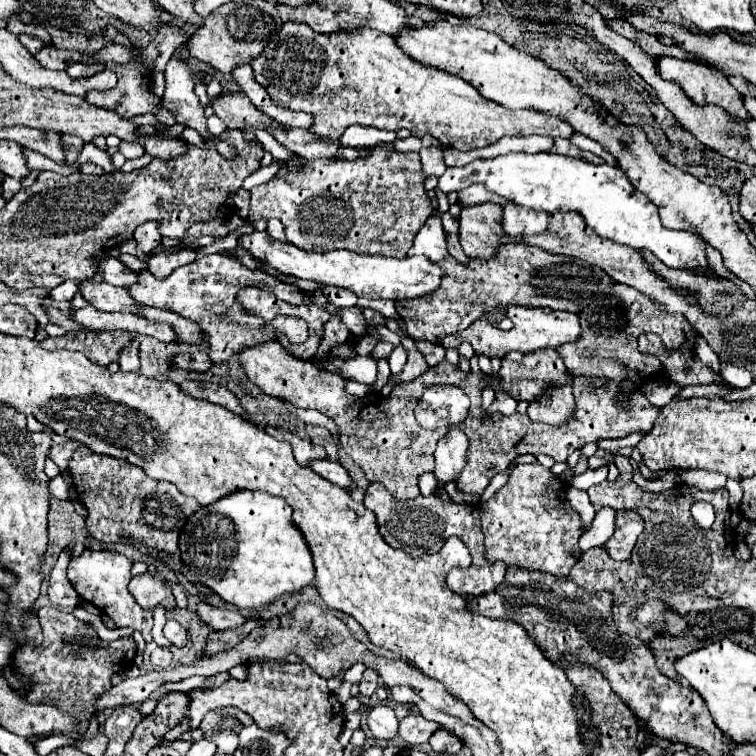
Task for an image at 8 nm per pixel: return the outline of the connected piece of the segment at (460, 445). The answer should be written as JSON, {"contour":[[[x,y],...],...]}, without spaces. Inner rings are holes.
{"contour":[[[451,429],[435,449],[435,479],[437,479],[437,491],[443,489],[447,483],[457,481],[463,467],[467,465],[467,449],[469,439],[463,431]]]}

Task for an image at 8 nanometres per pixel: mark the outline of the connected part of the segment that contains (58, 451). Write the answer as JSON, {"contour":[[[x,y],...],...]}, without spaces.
{"contour":[[[67,441],[67,443],[63,443],[63,445],[53,445],[51,451],[49,451],[49,457],[51,457],[51,461],[53,461],[61,471],[65,471],[65,469],[67,469],[67,463],[69,463],[69,459],[73,457],[73,453],[75,453],[77,447],[79,447],[77,441]]]}

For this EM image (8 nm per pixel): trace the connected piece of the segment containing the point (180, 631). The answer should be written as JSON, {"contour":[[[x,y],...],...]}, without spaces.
{"contour":[[[169,619],[163,627],[163,635],[175,645],[175,647],[185,647],[187,645],[187,631],[175,621],[175,619]]]}

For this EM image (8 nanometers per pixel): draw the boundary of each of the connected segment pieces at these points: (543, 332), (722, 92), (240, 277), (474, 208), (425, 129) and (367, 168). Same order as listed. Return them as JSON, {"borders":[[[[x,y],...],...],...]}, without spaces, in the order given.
{"borders":[[[[507,305],[497,317],[509,317],[513,321],[511,331],[501,331],[497,329],[491,321],[489,315],[481,315],[477,321],[473,321],[465,331],[447,335],[439,343],[449,349],[449,347],[459,347],[461,341],[467,341],[473,345],[477,355],[487,355],[487,357],[505,357],[509,351],[537,351],[537,349],[557,349],[563,343],[571,343],[579,339],[581,325],[579,325],[579,315],[577,313],[567,313],[567,311],[553,311],[553,309],[533,309],[533,307],[517,307],[517,305]]],[[[661,57],[657,61],[657,65],[659,65],[661,77],[667,79],[667,81],[677,83],[683,89],[683,93],[691,101],[695,101],[695,105],[719,105],[729,115],[733,115],[737,119],[745,119],[747,117],[747,111],[743,107],[743,99],[741,99],[739,91],[729,83],[729,79],[719,69],[703,65],[703,63],[697,63],[697,61],[681,61],[681,59],[673,59],[673,57]]],[[[205,255],[205,257],[197,259],[195,263],[173,271],[171,277],[167,277],[165,281],[155,279],[149,271],[141,271],[139,283],[131,285],[129,293],[135,301],[139,301],[143,305],[151,305],[151,307],[159,307],[159,309],[179,313],[181,317],[191,319],[197,325],[201,325],[201,329],[209,335],[209,343],[213,345],[213,349],[209,353],[213,363],[223,363],[231,355],[239,353],[241,349],[247,349],[247,347],[275,339],[276,333],[283,333],[293,345],[307,341],[309,331],[307,331],[305,321],[299,319],[299,317],[277,315],[273,321],[266,323],[257,315],[247,313],[237,303],[239,289],[247,287],[247,285],[255,285],[259,289],[265,289],[265,291],[273,293],[275,297],[279,297],[287,303],[305,305],[303,295],[295,285],[281,283],[279,279],[275,279],[275,277],[263,273],[263,271],[249,271],[241,263],[227,259],[223,255]]],[[[493,201],[461,207],[459,241],[467,257],[489,259],[497,253],[503,227],[499,223],[501,207]]],[[[285,23],[279,35],[263,49],[261,57],[253,63],[255,65],[251,67],[255,73],[255,81],[265,85],[269,97],[281,107],[309,111],[311,115],[315,115],[311,133],[317,133],[321,137],[337,139],[349,125],[373,125],[387,131],[399,131],[405,127],[415,137],[431,135],[449,147],[469,151],[497,143],[507,135],[545,135],[571,139],[571,135],[575,133],[571,125],[557,117],[537,113],[533,109],[511,111],[493,101],[487,101],[475,87],[467,85],[463,79],[439,69],[423,67],[407,53],[403,53],[391,35],[383,35],[375,29],[355,29],[353,33],[321,35],[303,23]]],[[[389,143],[373,147],[367,157],[355,161],[303,159],[291,155],[287,161],[281,161],[275,179],[251,189],[251,219],[279,219],[285,225],[285,239],[305,251],[325,253],[347,249],[369,255],[381,253],[387,257],[405,257],[415,235],[433,213],[423,181],[419,153],[395,153]]]]}

